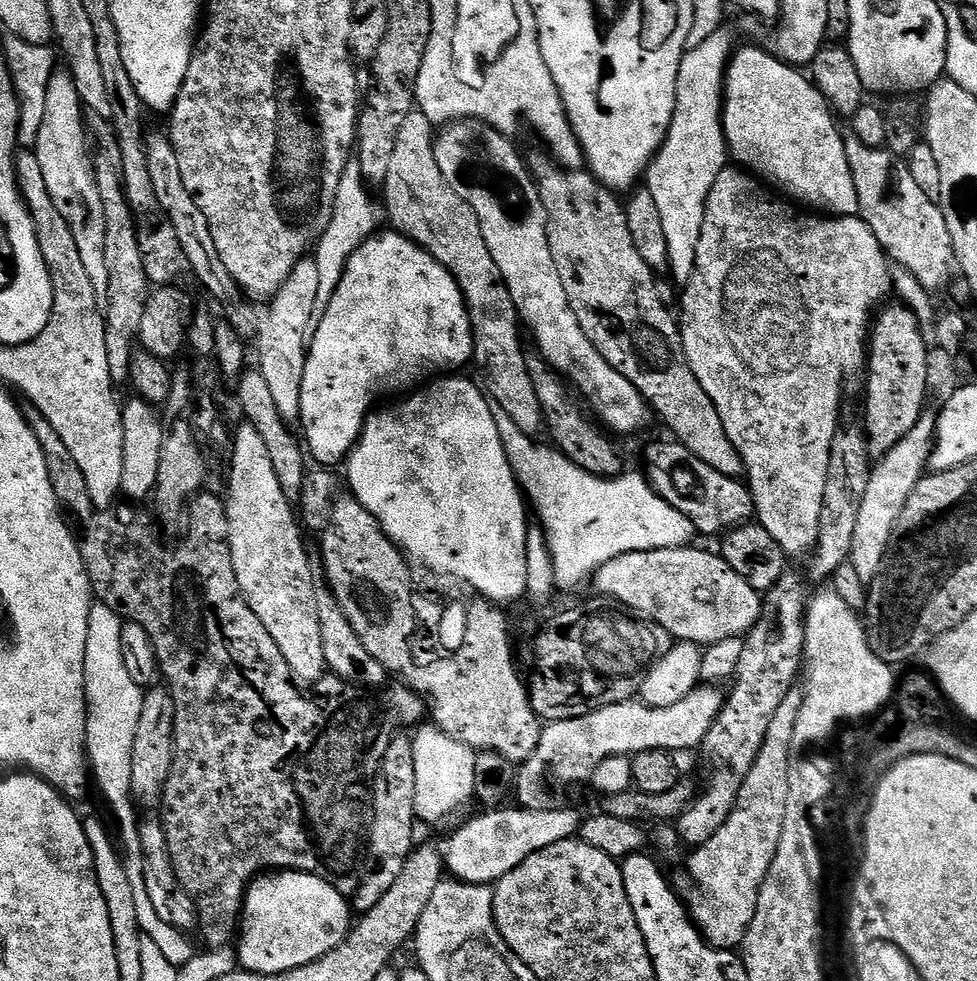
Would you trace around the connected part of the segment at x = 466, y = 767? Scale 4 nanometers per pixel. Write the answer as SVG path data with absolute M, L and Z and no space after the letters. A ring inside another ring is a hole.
M427 726L411 737L414 750L414 806L417 821L436 824L452 816L475 797L475 758L470 746L450 738L435 726Z

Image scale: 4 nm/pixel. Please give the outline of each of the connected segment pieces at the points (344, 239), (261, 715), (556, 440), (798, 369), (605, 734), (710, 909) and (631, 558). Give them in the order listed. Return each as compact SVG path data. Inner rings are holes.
M349 163L348 169L340 179L330 226L326 226L326 230L314 248L314 259L318 266L318 302L314 302L314 310L317 314L324 313L334 290L338 290L338 282L342 282L342 274L354 250L358 250L369 236L379 233L385 227L386 209L383 203L376 201L375 204L372 201L367 187L369 188L369 185L360 172L359 163Z
M28 406L23 409L24 419L32 430L42 448L42 454L46 456L46 470L50 470L50 486L54 486L54 494L58 498L61 509L71 527L80 546L82 562L88 571L88 577L92 583L93 597L99 603L105 604L110 610L114 610L121 618L127 618L131 623L142 626L146 634L150 636L150 642L154 648L159 675L164 676L168 694L174 702L174 738L176 749L174 750L174 766L170 770L170 778L166 782L164 791L164 803L162 805L162 823L166 834L166 846L170 850L170 862L174 866L174 874L178 882L186 890L186 894L192 897L198 913L198 933L205 940L209 949L226 947L233 943L238 932L238 921L244 910L244 896L248 892L248 885L257 876L267 873L269 870L291 870L294 872L309 872L311 876L320 876L328 880L345 898L352 898L362 882L364 863L367 862L368 843L371 838L371 827L374 826L374 794L376 777L380 775L382 758L386 758L386 750L390 742L401 730L408 730L415 720L425 719L425 697L415 693L403 683L396 682L379 695L371 691L355 686L341 687L337 696L328 700L328 712L320 704L307 700L301 689L292 679L292 672L286 666L286 658L282 658L282 650L278 650L278 642L270 638L266 626L258 622L258 614L250 610L250 606L240 594L238 578L234 574L234 562L228 545L228 513L223 499L220 500L209 490L201 491L192 497L187 505L186 521L188 520L188 533L184 540L180 540L171 548L163 544L156 537L152 529L154 520L144 512L136 508L120 508L113 506L104 511L93 507L90 494L87 492L82 470L78 468L78 462L70 458L62 438L58 438L56 431L46 422L46 418L37 408Z
M536 350L527 353L526 370L530 370L530 382L534 382L534 394L538 394L538 402L542 406L546 432L552 435L551 443L560 449L563 456L570 458L570 462L574 462L574 466L578 466L594 476L612 479L623 475L626 465L624 465L623 458L620 457L619 450L616 449L615 442L612 441L615 439L607 431L597 427L591 419L588 421L584 417L585 409L582 407L581 401L574 395L573 389L562 379L561 373L557 372L555 368L551 368Z
M725 166L718 178L714 178L714 186L710 186L710 194L704 203L694 274L682 288L684 297L680 300L680 312L678 308L678 323L690 370L694 370L698 382L702 382L702 390L710 394L710 402L714 402L718 418L722 418L722 426L726 426L726 438L734 442L734 450L738 450L744 463L744 476L756 507L755 519L778 542L788 558L807 557L815 549L822 498L826 494L826 474L830 470L830 450L842 424L840 407L844 404L844 376L856 376L859 372L861 375L865 371L874 313L889 299L888 292L890 296L893 288L892 268L884 247L878 238L874 238L874 230L870 230L859 216L829 218L824 214L809 214L795 203L773 194L759 179L736 166Z
M697 686L674 706L649 708L639 699L602 706L582 718L553 720L543 725L540 741L529 760L519 765L514 792L526 808L547 808L553 803L548 784L580 784L591 781L598 766L614 755L633 757L646 750L666 750L681 754L687 748L699 749L710 726L724 705L725 693L716 686Z
M800 690L790 691L786 694L786 698L782 698L782 704L778 706L774 718L770 721L770 727L766 730L766 742L762 742L762 750L758 750L758 758L750 774L746 774L742 782L742 790L738 794L730 818L726 818L722 830L718 830L718 834L714 834L710 842L695 849L688 860L688 876L693 884L688 896L686 895L688 915L713 948L739 949L746 938L746 930L750 930L752 913L758 906L760 887L770 870L770 862L774 862L774 854L778 850L778 838L782 838L782 822L786 822L790 798L788 765L794 759L792 747L794 722L798 722L798 710L802 710L803 701L804 693Z
M697 546L683 548L659 548L649 552L622 554L596 572L594 585L604 596L617 600L629 613L655 626L661 633L669 632L676 642L707 646L714 642L726 642L726 638L745 637L756 625L760 616L761 593L751 588L715 551L703 552Z

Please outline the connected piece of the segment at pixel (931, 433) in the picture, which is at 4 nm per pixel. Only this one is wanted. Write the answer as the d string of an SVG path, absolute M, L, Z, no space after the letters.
M926 410L915 423L913 430L898 442L894 449L875 461L870 482L866 486L866 495L862 497L862 506L858 509L858 523L854 529L854 543L850 546L850 563L858 578L871 585L882 570L884 559L894 534L894 526L910 498L910 494L926 475L928 460L932 455L932 445L936 432L937 415Z

